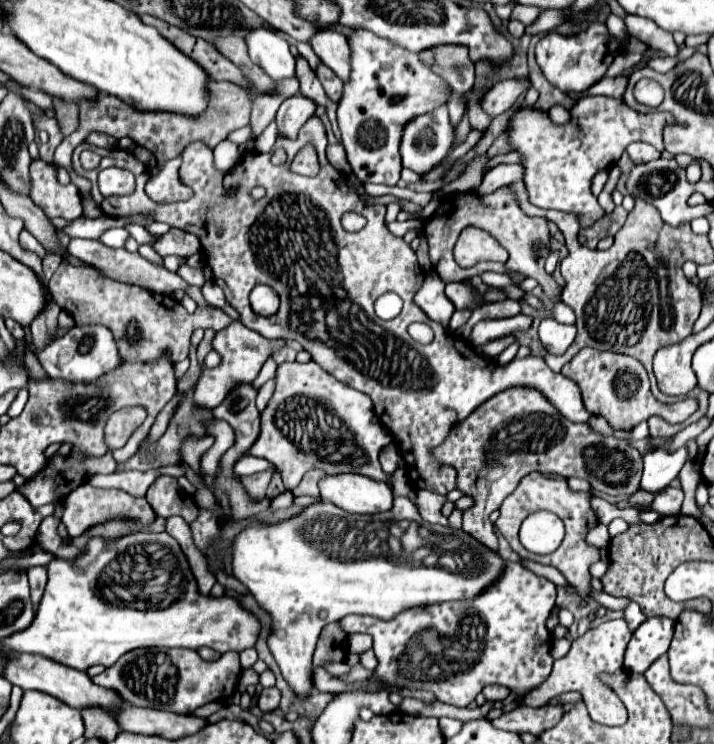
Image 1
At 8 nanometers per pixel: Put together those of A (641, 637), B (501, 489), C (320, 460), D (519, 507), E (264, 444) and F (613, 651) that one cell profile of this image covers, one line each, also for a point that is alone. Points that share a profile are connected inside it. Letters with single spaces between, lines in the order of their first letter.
A
B
C E
D
F

